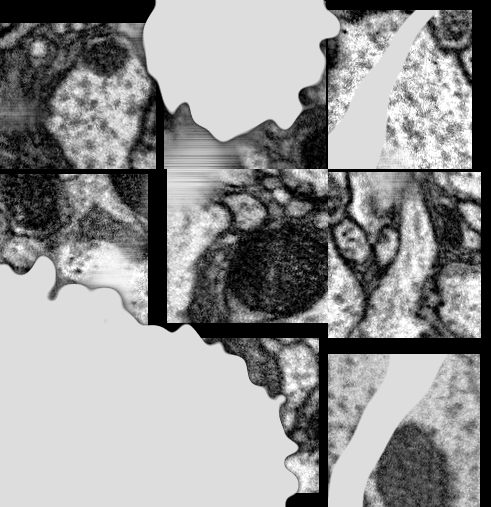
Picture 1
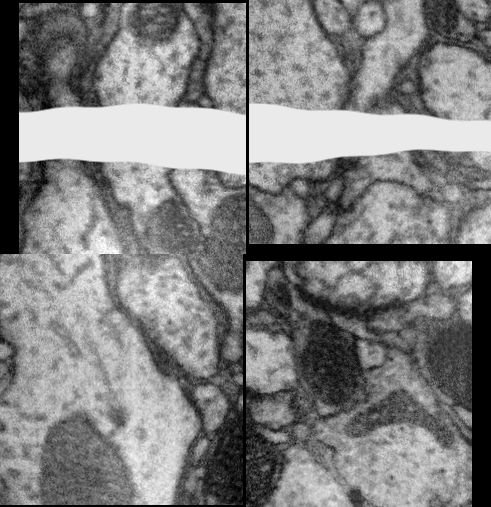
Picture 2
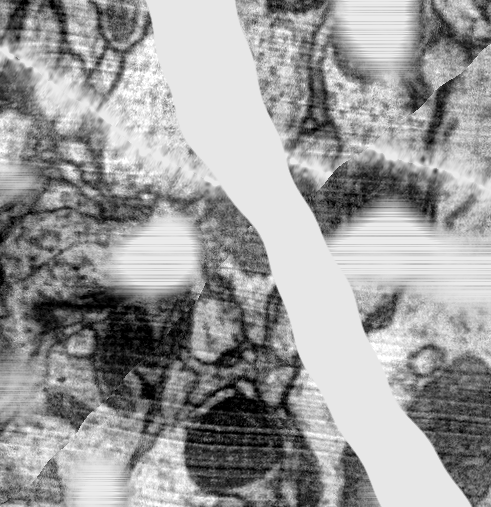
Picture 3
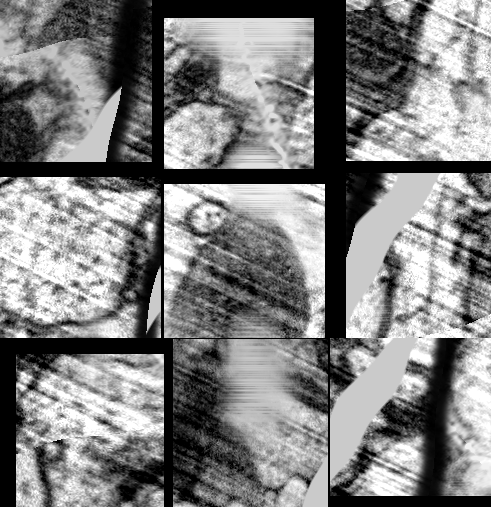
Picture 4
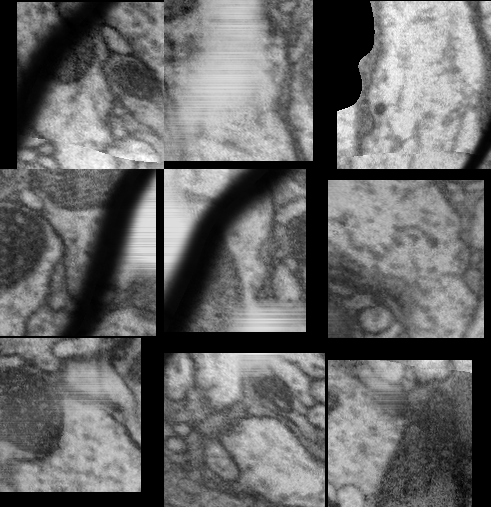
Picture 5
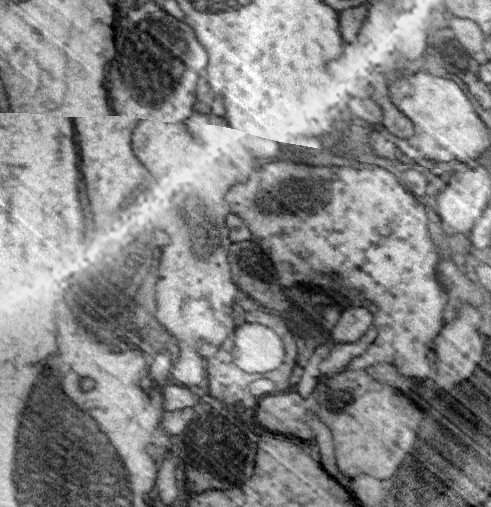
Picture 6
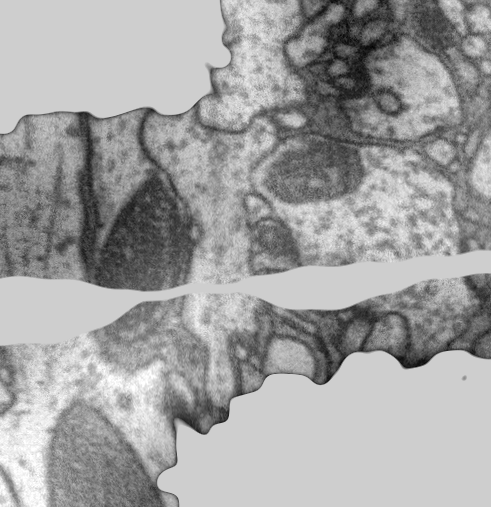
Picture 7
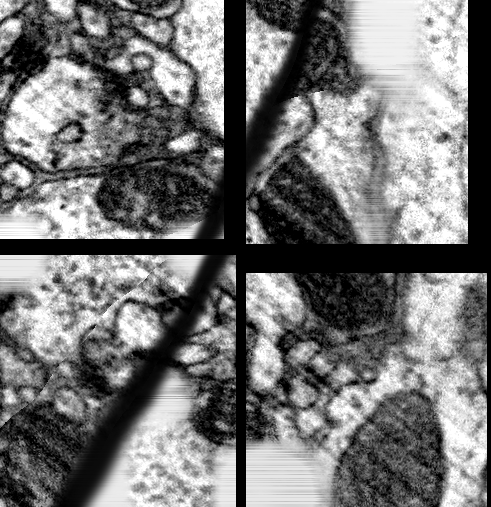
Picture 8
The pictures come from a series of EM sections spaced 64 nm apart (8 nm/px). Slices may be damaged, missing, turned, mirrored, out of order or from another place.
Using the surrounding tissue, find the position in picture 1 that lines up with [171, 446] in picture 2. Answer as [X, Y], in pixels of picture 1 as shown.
[193, 236]

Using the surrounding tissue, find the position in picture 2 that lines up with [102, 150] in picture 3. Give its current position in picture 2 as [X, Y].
[342, 78]

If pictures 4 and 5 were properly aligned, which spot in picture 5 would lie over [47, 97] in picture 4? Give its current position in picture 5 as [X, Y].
[157, 97]

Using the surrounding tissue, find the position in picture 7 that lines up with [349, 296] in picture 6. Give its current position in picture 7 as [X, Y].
[381, 305]

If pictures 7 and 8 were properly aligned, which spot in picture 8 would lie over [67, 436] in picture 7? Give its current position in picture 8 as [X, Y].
[425, 419]

